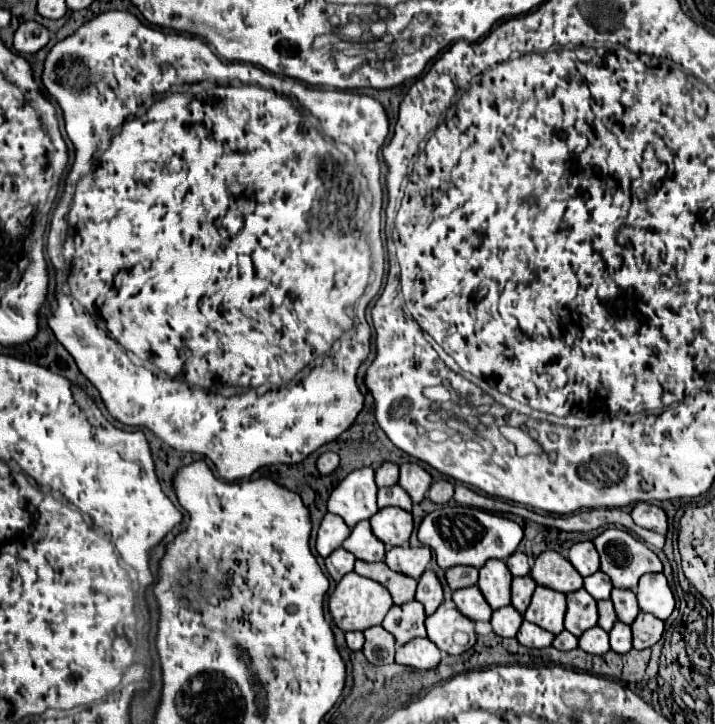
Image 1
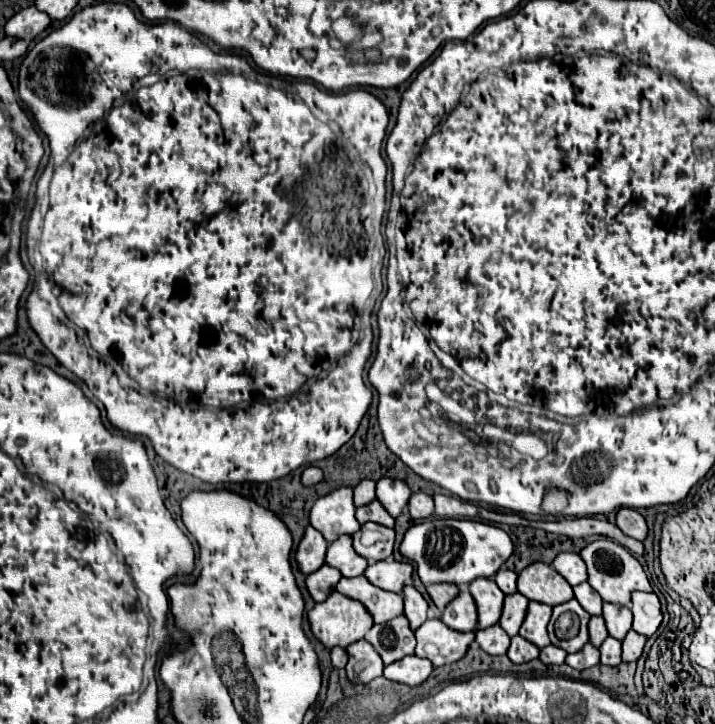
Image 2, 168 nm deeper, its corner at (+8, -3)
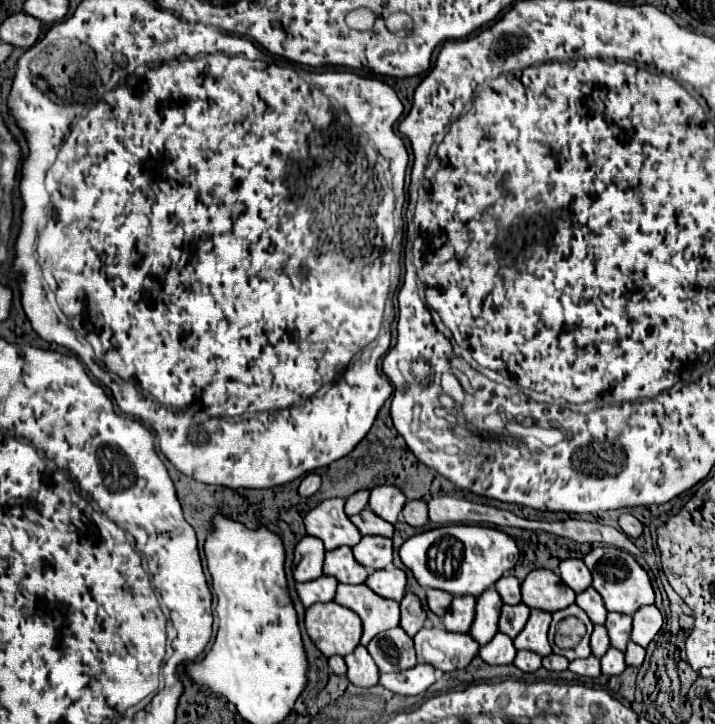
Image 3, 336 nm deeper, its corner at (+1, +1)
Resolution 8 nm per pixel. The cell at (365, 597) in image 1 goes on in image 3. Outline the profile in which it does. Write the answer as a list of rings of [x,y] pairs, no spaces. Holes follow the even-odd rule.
[[[337,602],[313,604],[305,612],[305,628],[313,644],[325,656],[347,656],[361,640],[363,624],[361,618]]]

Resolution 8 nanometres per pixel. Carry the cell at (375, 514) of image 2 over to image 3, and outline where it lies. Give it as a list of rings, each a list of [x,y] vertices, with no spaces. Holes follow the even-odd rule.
[[[365,508],[365,510],[361,510],[359,514],[355,514],[353,518],[351,518],[351,522],[355,522],[355,526],[359,528],[359,532],[363,534],[363,536],[367,536],[367,534],[383,534],[383,536],[393,536],[393,532],[395,532],[395,528],[393,528],[393,524],[389,524],[387,520],[383,520],[383,518],[379,518],[373,510],[369,510],[369,508]]]

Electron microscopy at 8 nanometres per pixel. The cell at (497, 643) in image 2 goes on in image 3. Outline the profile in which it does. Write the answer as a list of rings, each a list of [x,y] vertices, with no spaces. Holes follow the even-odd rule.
[[[497,632],[495,638],[487,644],[483,644],[479,648],[479,656],[487,662],[487,664],[509,664],[515,658],[515,646],[513,640],[507,634]]]

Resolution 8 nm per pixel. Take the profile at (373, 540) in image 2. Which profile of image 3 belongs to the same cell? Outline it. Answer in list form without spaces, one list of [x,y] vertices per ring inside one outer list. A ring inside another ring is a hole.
[[[363,536],[359,544],[353,546],[353,556],[359,564],[379,570],[391,568],[393,564],[393,540],[383,536]]]

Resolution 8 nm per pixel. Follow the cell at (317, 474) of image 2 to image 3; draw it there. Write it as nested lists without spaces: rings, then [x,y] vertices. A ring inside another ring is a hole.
[[[311,472],[311,474],[307,474],[303,478],[303,482],[299,486],[299,494],[301,496],[313,496],[319,490],[319,486],[321,486],[321,476],[315,474],[315,472]]]

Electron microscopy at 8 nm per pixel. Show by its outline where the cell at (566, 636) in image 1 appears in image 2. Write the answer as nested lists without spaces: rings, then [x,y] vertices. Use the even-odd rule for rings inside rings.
[[[546,646],[540,650],[540,660],[544,664],[562,664],[566,658],[566,652],[560,650],[558,646]]]

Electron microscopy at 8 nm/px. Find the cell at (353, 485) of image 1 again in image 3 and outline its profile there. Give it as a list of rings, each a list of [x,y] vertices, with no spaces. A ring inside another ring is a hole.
[[[345,498],[323,500],[305,516],[307,534],[323,540],[325,550],[335,546],[355,546],[361,540],[357,526],[345,514]]]

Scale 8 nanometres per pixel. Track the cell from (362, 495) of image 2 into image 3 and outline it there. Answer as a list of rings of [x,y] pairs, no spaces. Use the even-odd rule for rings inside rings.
[[[357,490],[355,494],[351,494],[349,498],[347,498],[347,506],[345,506],[345,510],[347,510],[347,514],[349,516],[353,516],[353,514],[359,514],[365,506],[367,506],[367,502],[369,502],[369,490]]]

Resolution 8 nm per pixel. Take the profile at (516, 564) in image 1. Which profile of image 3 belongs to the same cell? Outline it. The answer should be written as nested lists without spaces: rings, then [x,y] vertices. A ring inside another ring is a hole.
[[[503,576],[495,584],[495,588],[501,594],[501,598],[503,598],[505,604],[519,604],[521,602],[521,590],[519,590],[519,586],[521,586],[521,582],[515,576]]]

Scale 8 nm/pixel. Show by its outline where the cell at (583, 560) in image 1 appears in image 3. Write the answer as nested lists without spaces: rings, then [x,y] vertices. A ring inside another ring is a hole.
[[[567,558],[559,564],[559,574],[563,582],[573,588],[577,594],[591,586],[591,572],[581,558]]]

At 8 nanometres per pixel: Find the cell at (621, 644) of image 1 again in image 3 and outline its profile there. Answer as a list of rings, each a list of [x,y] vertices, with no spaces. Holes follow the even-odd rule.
[[[609,648],[601,658],[601,672],[603,674],[621,674],[625,670],[625,654],[617,648]]]

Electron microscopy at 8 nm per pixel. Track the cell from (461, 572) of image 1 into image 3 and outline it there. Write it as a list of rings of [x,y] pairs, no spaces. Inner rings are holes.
[[[435,588],[427,590],[429,610],[433,610],[437,616],[443,616],[447,612],[447,606],[451,606],[451,600],[453,600],[453,596],[447,594],[445,590],[435,590]]]

